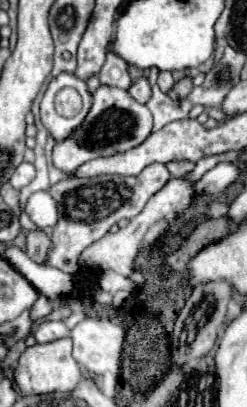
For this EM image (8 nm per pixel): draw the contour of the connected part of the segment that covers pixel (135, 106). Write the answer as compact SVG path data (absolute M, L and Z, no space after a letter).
M100 85L94 93L94 105L84 121L84 127L80 127L80 131L74 131L72 139L66 139L64 143L56 143L52 159L58 169L72 175L72 171L76 171L80 163L86 163L96 157L128 151L140 145L150 133L152 133L152 113L148 111L146 105L140 105L136 99L132 99L132 95L126 89Z

